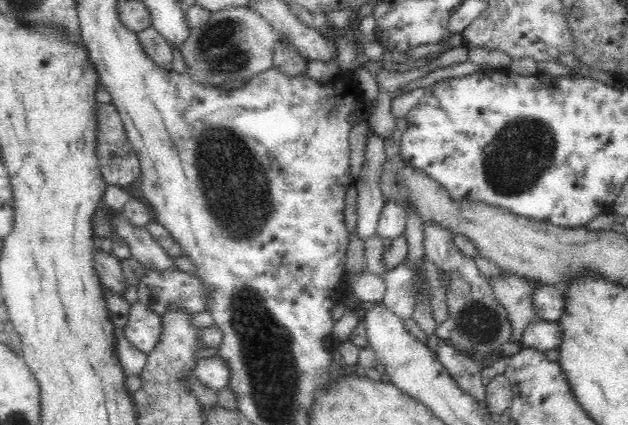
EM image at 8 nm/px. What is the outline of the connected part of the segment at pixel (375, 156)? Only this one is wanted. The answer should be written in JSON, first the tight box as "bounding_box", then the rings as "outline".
{"bounding_box":[355,130,387,241],"outline":[[[373,130],[367,134],[365,142],[365,161],[355,186],[358,193],[357,202],[357,235],[364,241],[376,236],[379,214],[385,206],[386,199],[380,190],[380,178],[383,164],[387,157],[385,142]]]}

